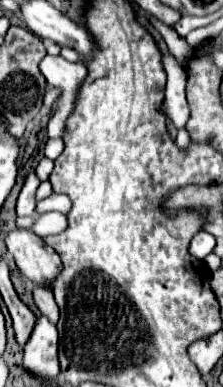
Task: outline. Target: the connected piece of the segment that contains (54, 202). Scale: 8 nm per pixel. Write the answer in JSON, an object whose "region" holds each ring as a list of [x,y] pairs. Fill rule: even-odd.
{"region":[[[51,194],[49,198],[37,202],[37,214],[49,212],[49,210],[55,210],[55,212],[63,212],[63,214],[67,214],[67,212],[71,210],[71,200],[69,200],[65,194]]]}

